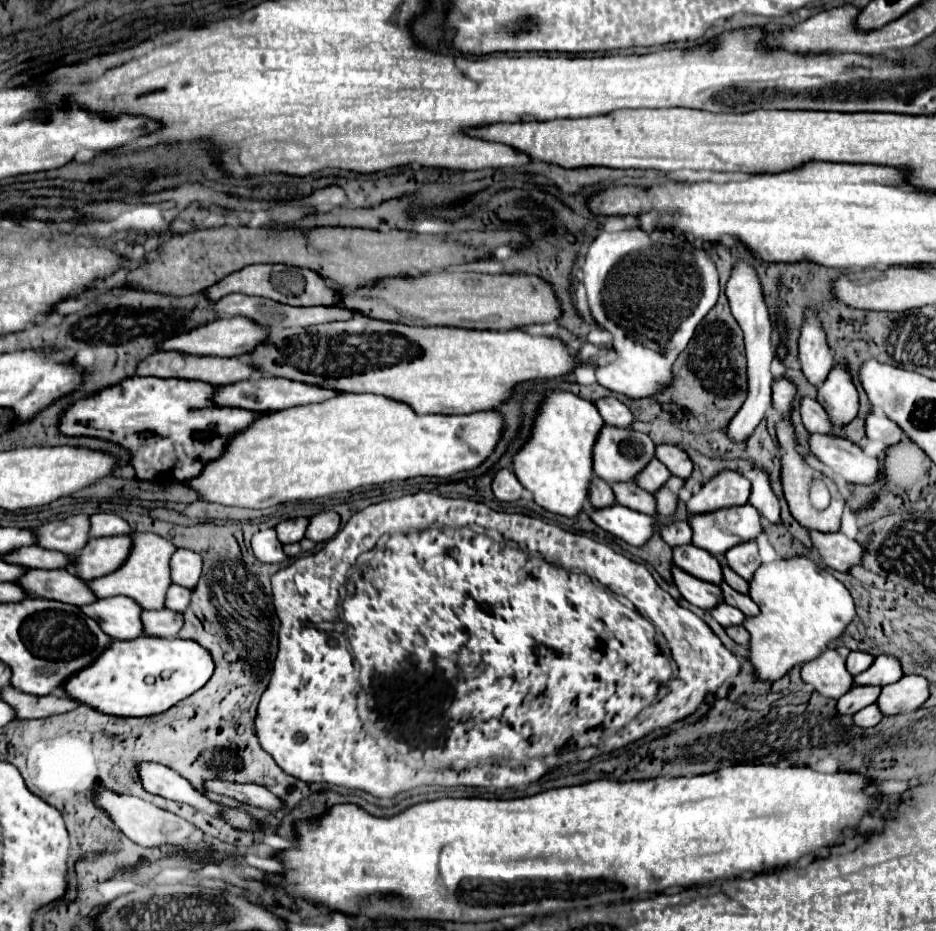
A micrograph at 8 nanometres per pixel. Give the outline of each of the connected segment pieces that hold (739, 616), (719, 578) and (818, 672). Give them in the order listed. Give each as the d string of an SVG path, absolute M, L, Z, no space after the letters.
M725 602L719 604L717 608L713 608L711 614L713 614L713 618L715 618L723 628L727 628L727 626L737 626L737 624L743 624L743 622L745 622L743 612L737 610L737 608L733 608L733 606L729 606L729 604L725 604Z
M689 544L683 548L675 548L673 550L673 564L677 564L677 568L685 570L687 574L693 574L699 580L705 582L713 582L713 584L721 584L723 582L723 572L721 572L721 564L715 556L709 556L709 552Z
M845 646L827 650L819 658L803 664L801 678L807 684L813 684L819 694L839 700L853 688L853 676L845 668L849 652L851 650Z

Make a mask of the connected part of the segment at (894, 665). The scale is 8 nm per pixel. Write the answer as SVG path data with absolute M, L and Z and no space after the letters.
M881 654L875 658L875 662L871 664L869 670L861 672L861 676L855 678L855 686L859 684L873 684L873 686L887 686L887 684L893 684L897 680L901 680L903 676L903 668L901 668L901 662L895 658L895 656L887 656L887 654Z

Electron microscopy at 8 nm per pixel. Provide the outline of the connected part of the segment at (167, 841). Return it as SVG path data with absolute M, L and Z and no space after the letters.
M97 788L97 804L113 818L117 828L135 844L145 846L145 848L157 848L157 846L177 846L177 844L187 844L191 838L201 838L201 830L193 826L191 822L183 820L177 814L171 814L163 808L157 808L141 798L135 796L121 796L105 788Z

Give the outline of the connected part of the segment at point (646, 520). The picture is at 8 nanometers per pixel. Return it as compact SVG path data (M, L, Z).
M613 504L613 508L593 510L591 518L597 526L611 532L613 536L625 540L631 546L643 546L649 542L655 530L655 518L629 510L621 504Z

